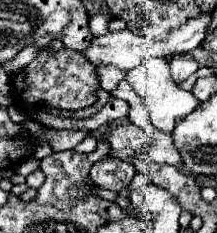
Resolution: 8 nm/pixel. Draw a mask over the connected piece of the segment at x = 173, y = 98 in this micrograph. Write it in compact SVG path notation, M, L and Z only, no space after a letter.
M149 58L147 62L141 62L141 66L129 70L125 74L125 80L143 98L147 110L151 112L153 126L163 132L171 132L175 128L177 120L185 118L187 114L191 114L193 110L197 110L201 106L201 100L193 98L191 92L185 92L183 88L179 88L177 82L173 82L173 78L169 74L169 62L165 58Z

